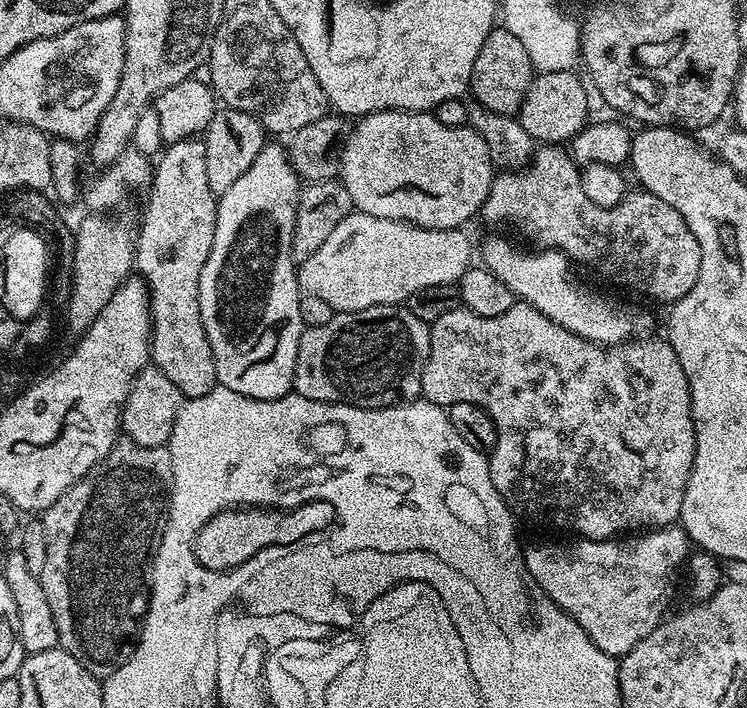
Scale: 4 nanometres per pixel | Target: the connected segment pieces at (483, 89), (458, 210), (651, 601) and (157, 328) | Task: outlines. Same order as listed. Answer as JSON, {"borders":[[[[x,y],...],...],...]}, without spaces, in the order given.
{"borders":[[[[493,27],[492,32],[486,34],[486,42],[482,42],[482,46],[476,49],[470,85],[470,96],[476,99],[475,103],[487,112],[516,116],[533,79],[534,69],[530,62],[530,54],[526,54],[522,42],[518,42],[518,38],[514,38],[514,34],[510,34],[508,28]]],[[[386,110],[372,112],[355,121],[340,155],[338,180],[349,191],[355,211],[378,218],[404,220],[420,228],[460,228],[475,212],[477,215],[483,209],[490,194],[493,175],[490,150],[486,150],[486,142],[475,128],[442,126],[431,111]]],[[[680,526],[648,530],[629,540],[629,544],[616,544],[620,542],[615,539],[580,538],[569,548],[536,544],[523,549],[526,568],[538,586],[582,626],[598,650],[615,658],[634,650],[665,619],[672,575],[690,556],[690,541]]],[[[193,138],[167,145],[155,161],[152,183],[146,195],[148,205],[144,208],[140,228],[138,224],[134,268],[148,285],[148,296],[152,299],[150,360],[158,370],[162,370],[162,374],[166,374],[166,378],[170,378],[170,382],[174,382],[174,386],[178,386],[185,398],[196,400],[202,394],[210,394],[213,388],[217,387],[214,354],[210,350],[210,342],[202,326],[198,298],[202,266],[206,266],[206,258],[210,258],[210,246],[214,246],[218,203],[218,197],[210,190],[210,181],[206,179],[206,146],[203,139]]]]}

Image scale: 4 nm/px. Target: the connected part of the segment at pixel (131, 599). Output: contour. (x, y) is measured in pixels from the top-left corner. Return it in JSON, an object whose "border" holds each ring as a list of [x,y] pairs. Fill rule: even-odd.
{"border":[[[127,438],[121,439],[112,453],[97,464],[87,476],[82,477],[70,490],[62,494],[52,503],[47,510],[42,513],[42,523],[46,530],[46,566],[38,573],[42,582],[42,590],[46,590],[46,602],[50,602],[50,611],[54,613],[54,626],[58,626],[59,647],[65,648],[90,674],[97,678],[107,678],[122,666],[130,658],[134,647],[134,641],[142,627],[142,621],[148,614],[148,601],[150,599],[150,584],[146,579],[146,569],[150,564],[150,553],[157,543],[158,537],[162,531],[162,525],[166,519],[168,510],[168,501],[172,494],[172,459],[168,453],[167,447],[151,448],[150,446],[138,446]]]}

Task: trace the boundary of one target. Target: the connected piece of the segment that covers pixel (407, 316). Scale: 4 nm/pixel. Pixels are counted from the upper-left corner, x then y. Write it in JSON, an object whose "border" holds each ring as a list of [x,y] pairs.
{"border":[[[387,304],[386,306],[370,306],[370,310],[357,312],[337,312],[326,322],[326,326],[305,327],[298,342],[298,358],[292,386],[297,396],[304,396],[307,400],[317,400],[327,404],[353,404],[355,408],[391,408],[393,404],[403,404],[417,399],[422,386],[422,370],[426,366],[426,358],[430,350],[429,325],[420,321],[404,304]]]}

